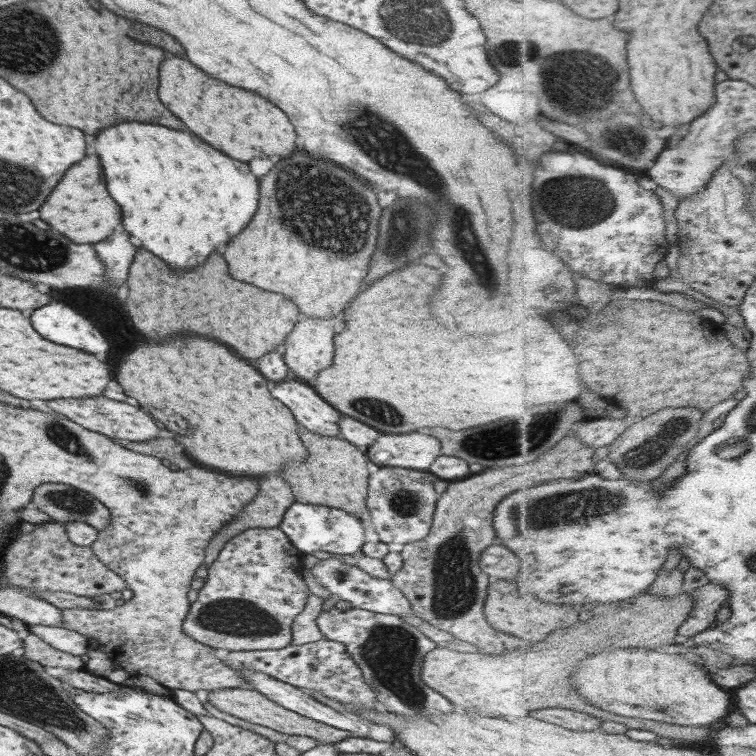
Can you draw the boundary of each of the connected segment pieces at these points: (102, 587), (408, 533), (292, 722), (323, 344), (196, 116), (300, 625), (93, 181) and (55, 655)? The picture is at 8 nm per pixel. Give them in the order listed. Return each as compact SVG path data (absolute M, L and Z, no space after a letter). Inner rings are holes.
M52 520L37 524L30 533L19 533L1 559L10 584L32 593L60 592L94 599L126 589L125 581L106 567L91 547L72 544L64 524Z
M380 467L379 470L369 475L367 488L367 510L370 511L370 518L374 524L376 532L379 534L379 541L390 544L390 542L398 542L398 544L415 543L422 540L430 530L433 523L433 514L435 511L436 501L439 494L434 489L434 484L440 480L434 474L428 472L416 472L416 470Z
M229 686L218 687L216 691L205 690L201 693L201 697L205 698L216 707L218 710L242 718L242 720L248 720L248 722L271 728L282 734L296 735L296 736L309 736L317 740L320 744L334 745L337 742L342 742L345 738L354 736L352 733L348 733L347 730L340 730L336 727L312 720L311 718L302 716L301 714L292 712L287 708L278 706L276 702L268 700L266 696L262 696L261 692L257 690L243 687L230 688Z
M305 315L301 316L288 338L286 338L286 342L283 344L284 350L282 350L284 352L284 363L289 368L291 376L308 383L314 382L320 370L332 366L332 360L334 360L332 338L340 330L344 330L342 318L330 318L324 324L318 324L318 320ZM328 324L336 324L336 326L328 326Z
M164 58L158 96L160 102L164 102L164 106L168 106L168 110L172 110L172 114L176 114L198 138L234 160L250 162L252 158L266 156L286 158L294 152L296 132L280 108L248 90L216 82L184 58Z
M308 590L305 609L295 616L291 626L291 644L304 645L324 638L316 620L316 617L322 612L324 602L325 600L312 595L312 592Z
M94 154L86 156L64 174L60 184L42 204L40 218L76 244L100 242L116 230L116 226L122 220L122 214L120 214L120 206L110 198L106 190L106 180L98 156Z
M34 634L26 636L23 642L23 647L26 650L23 659L27 661L34 660L34 662L40 662L42 666L62 666L62 668L70 668L72 671L83 670L86 666L85 658L60 652Z

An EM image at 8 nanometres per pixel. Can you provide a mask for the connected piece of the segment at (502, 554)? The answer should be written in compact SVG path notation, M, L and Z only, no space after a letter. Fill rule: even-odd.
M492 544L485 548L480 557L480 568L484 574L494 576L494 578L512 578L518 574L518 558L504 546Z

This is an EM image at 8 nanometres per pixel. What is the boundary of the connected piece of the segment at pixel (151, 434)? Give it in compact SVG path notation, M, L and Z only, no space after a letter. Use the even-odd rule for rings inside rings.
M104 395L86 398L60 398L60 400L48 400L46 404L52 410L65 415L72 422L77 422L92 432L105 434L118 442L144 442L156 438L160 432L160 428L150 418L150 414L142 412L138 406L130 406L127 402L106 398Z

